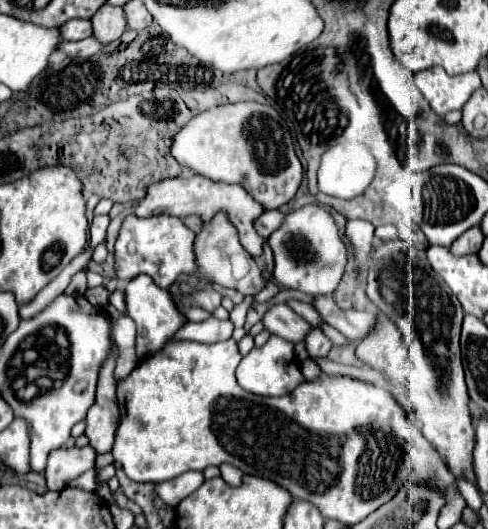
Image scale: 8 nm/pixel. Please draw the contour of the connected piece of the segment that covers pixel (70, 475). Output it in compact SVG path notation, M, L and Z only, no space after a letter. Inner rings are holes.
M90 446L54 450L48 458L48 470L52 474L58 474L58 486L48 486L48 490L62 490L64 486L68 486L68 482L94 468L94 460L96 452Z

